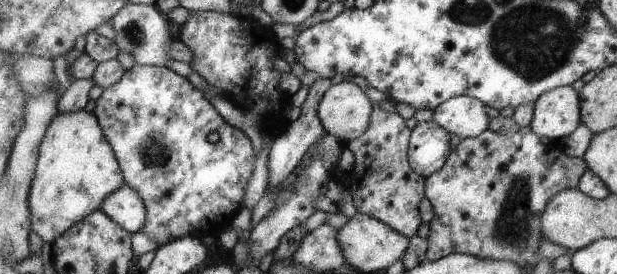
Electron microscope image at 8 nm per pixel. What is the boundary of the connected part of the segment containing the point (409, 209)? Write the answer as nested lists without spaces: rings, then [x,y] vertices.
[[[376,106],[366,133],[347,144],[356,159],[347,182],[357,212],[388,224],[409,240],[417,236],[418,228],[423,224],[420,202],[427,198],[426,178],[410,165],[412,134],[413,130],[406,126],[406,120],[400,114]]]

